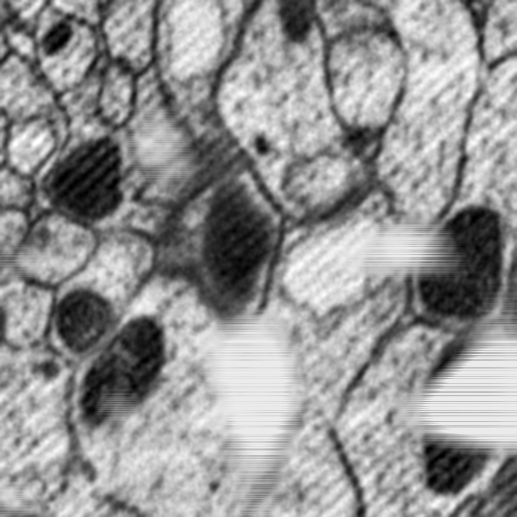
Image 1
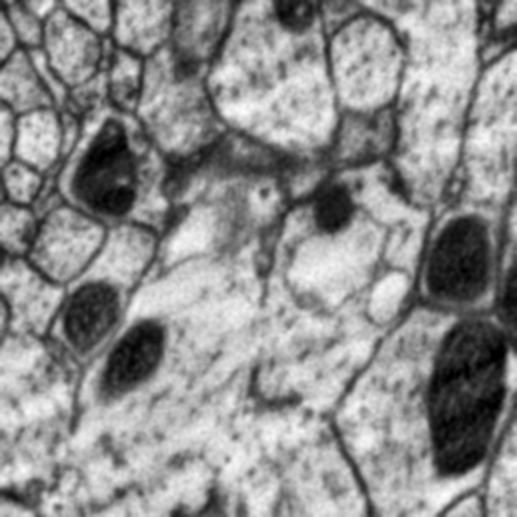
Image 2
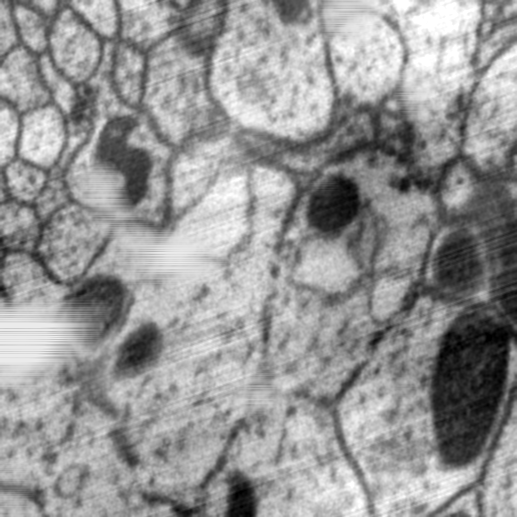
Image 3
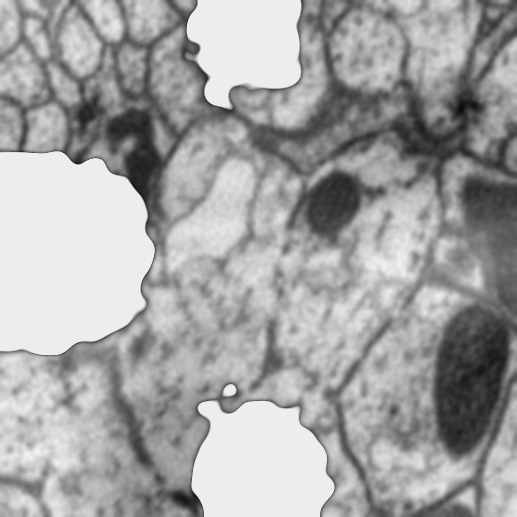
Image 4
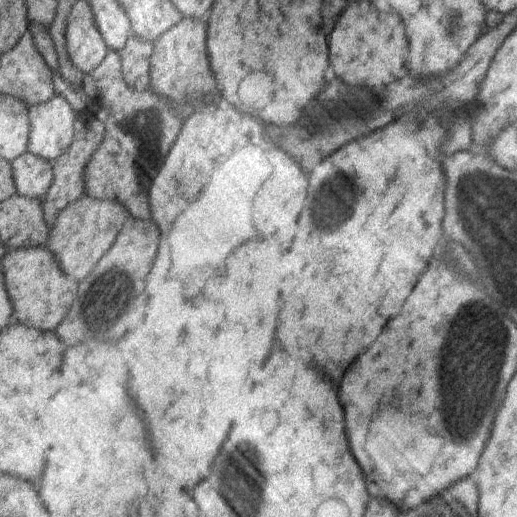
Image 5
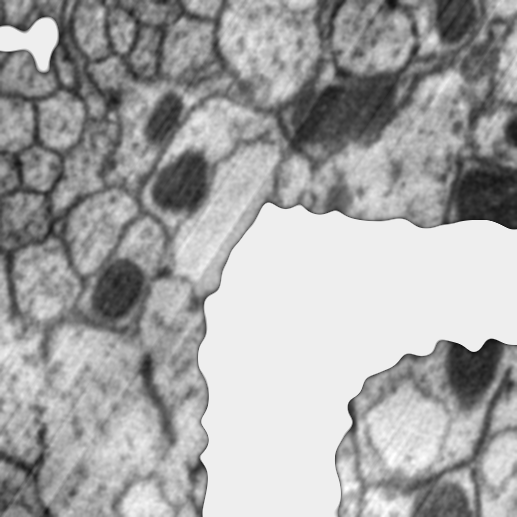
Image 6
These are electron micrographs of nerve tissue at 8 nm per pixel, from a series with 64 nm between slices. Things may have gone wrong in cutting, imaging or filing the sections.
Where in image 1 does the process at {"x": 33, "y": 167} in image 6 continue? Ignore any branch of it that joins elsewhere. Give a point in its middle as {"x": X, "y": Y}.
{"x": 16, "y": 192}

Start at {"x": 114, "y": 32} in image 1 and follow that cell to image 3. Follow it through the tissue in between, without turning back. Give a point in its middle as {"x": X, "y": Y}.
{"x": 147, "y": 18}

